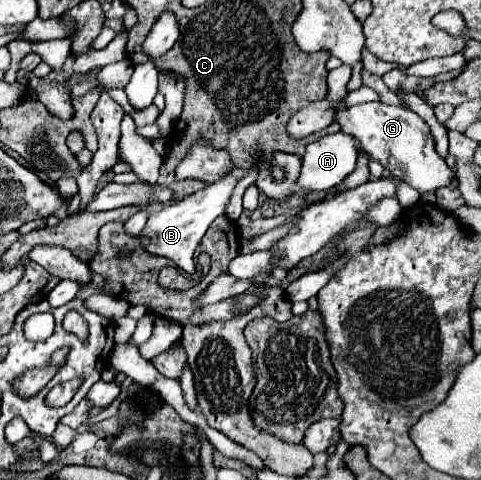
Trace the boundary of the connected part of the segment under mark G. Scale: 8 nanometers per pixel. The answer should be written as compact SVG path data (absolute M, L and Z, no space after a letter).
M368 102L338 112L336 122L344 134L354 136L360 142L362 150L378 160L394 178L410 184L422 196L436 194L438 188L458 182L454 170L448 168L444 158L438 156L428 124L412 110L406 110L402 106L388 106L382 102Z

